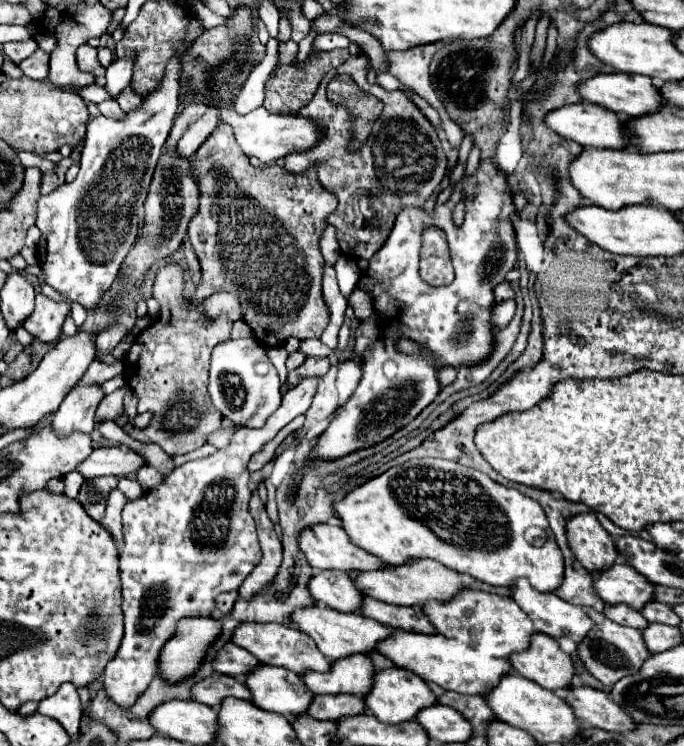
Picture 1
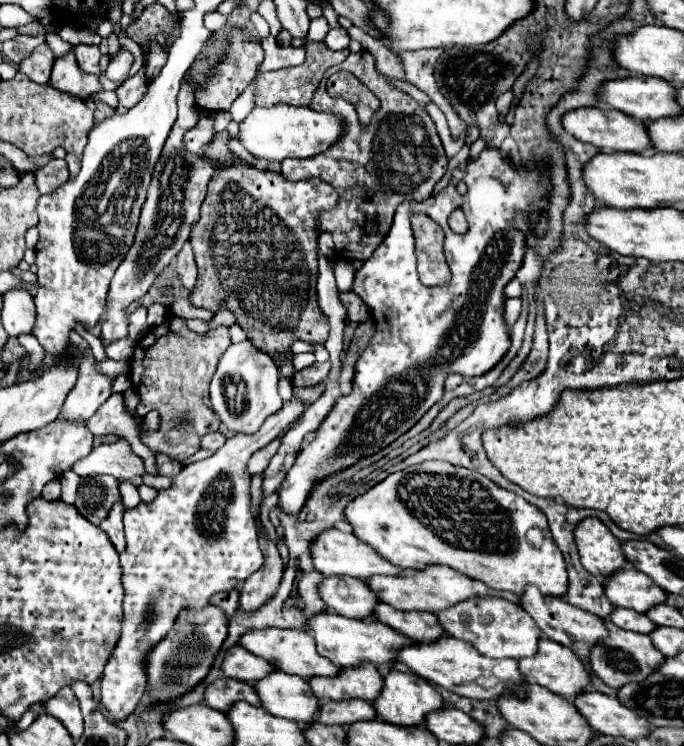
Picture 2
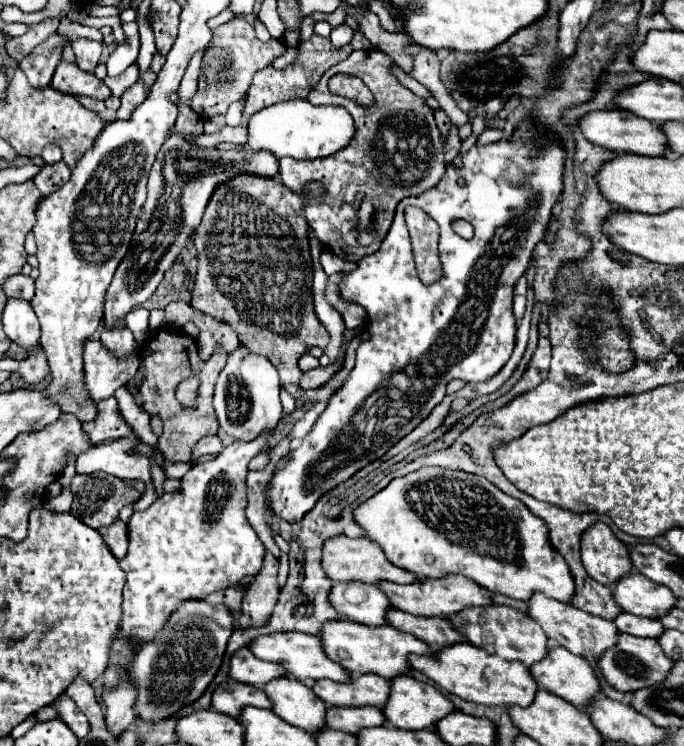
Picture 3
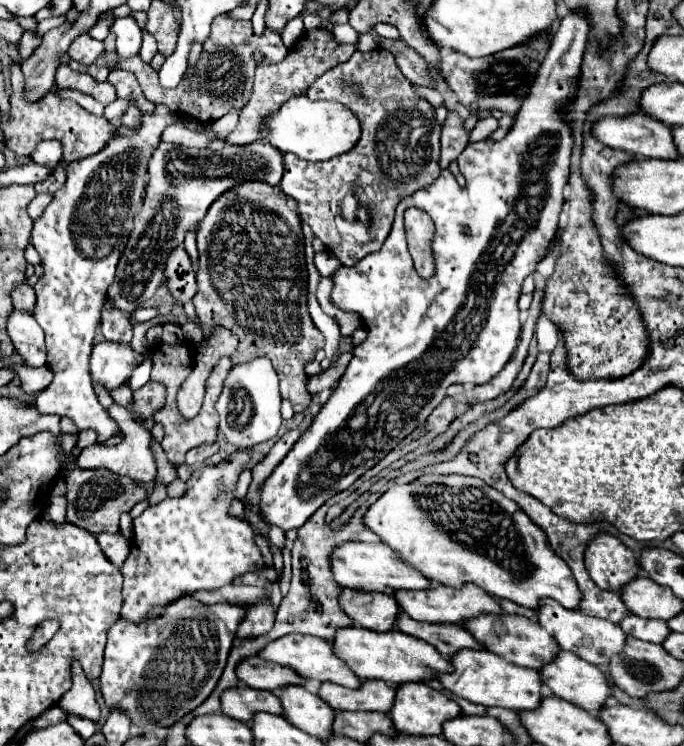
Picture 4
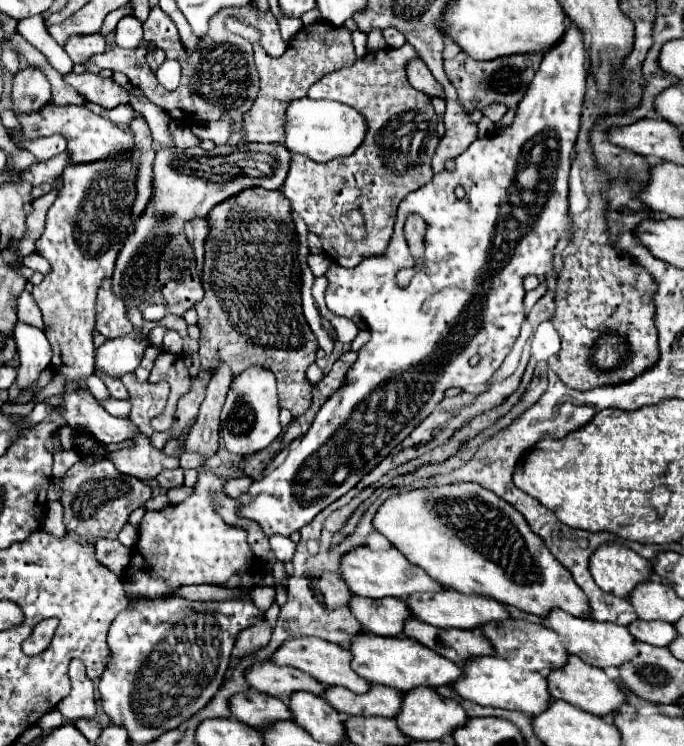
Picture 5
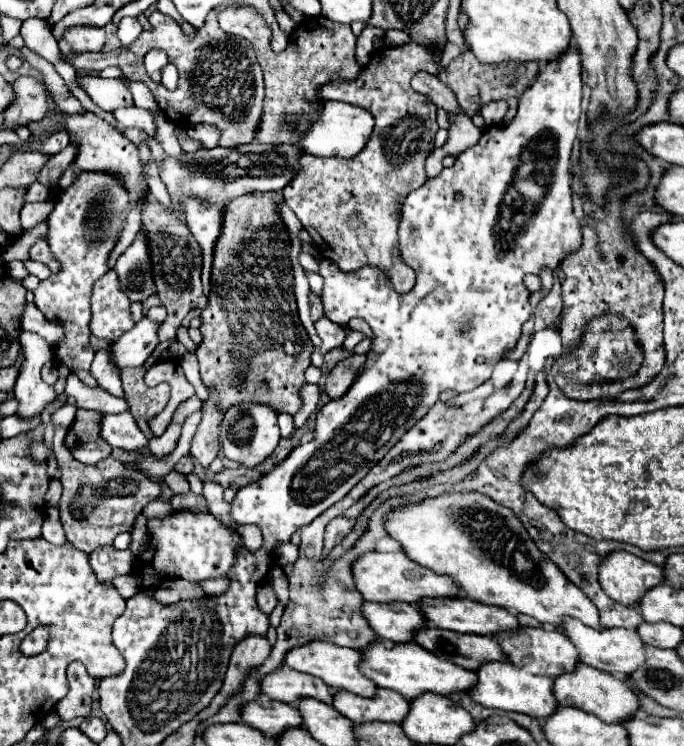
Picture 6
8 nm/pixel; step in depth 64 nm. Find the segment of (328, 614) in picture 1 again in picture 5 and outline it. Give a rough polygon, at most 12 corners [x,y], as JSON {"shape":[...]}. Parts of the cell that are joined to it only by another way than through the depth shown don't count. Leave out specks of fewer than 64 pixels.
{"shape":[[354,634],[352,670],[398,692],[450,686],[458,664],[408,636]]}

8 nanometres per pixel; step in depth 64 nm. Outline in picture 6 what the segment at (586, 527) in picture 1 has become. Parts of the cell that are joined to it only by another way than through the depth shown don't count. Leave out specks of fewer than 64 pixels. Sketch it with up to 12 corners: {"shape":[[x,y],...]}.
{"shape":[[624,550],[598,566],[612,600],[636,606],[662,568]]}

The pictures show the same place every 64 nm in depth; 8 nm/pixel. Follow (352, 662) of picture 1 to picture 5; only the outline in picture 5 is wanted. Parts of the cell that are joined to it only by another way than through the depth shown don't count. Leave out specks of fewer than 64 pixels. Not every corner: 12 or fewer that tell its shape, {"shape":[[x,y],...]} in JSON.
{"shape":[[370,684],[366,694],[328,686],[324,698],[352,716],[394,718],[400,692]]}

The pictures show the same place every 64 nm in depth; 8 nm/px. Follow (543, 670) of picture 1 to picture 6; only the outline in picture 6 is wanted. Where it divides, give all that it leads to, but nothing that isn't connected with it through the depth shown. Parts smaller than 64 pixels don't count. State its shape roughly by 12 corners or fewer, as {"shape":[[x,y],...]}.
{"shape":[[582,662],[554,678],[560,706],[604,722],[638,710],[628,682]]}

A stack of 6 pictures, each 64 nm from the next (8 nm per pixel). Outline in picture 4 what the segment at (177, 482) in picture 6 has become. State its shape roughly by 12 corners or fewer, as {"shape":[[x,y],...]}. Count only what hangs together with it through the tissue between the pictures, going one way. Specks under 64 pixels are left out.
{"shape":[[152,438],[158,480],[170,484],[176,470],[168,464],[160,442]]}

